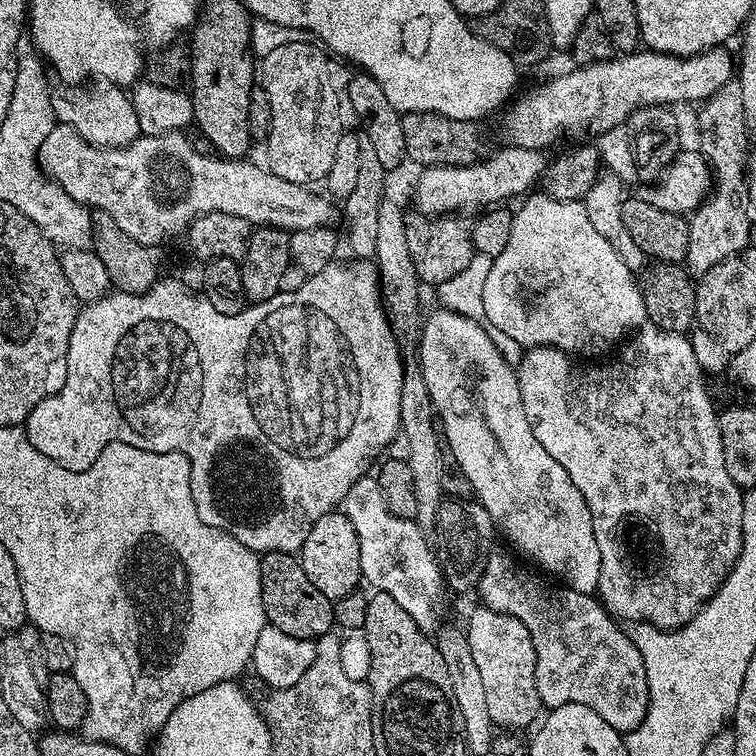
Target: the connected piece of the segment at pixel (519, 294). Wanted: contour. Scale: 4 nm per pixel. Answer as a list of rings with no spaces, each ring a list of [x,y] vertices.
[[[529,195],[523,201],[525,204],[515,209],[510,242],[506,242],[506,250],[492,261],[490,300],[496,303],[500,328],[524,350],[561,348],[580,358],[603,357],[600,356],[603,352],[610,351],[612,347],[615,349],[629,333],[645,323],[648,311],[644,305],[644,294],[639,283],[635,279],[632,281],[633,269],[628,268],[614,246],[610,246],[610,242],[594,230],[590,214],[586,214],[581,201],[539,195]]]

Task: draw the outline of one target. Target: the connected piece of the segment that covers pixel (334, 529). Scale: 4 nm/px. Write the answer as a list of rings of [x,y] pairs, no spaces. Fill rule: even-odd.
[[[343,511],[327,512],[318,518],[318,522],[314,522],[299,550],[298,559],[302,570],[306,570],[306,578],[310,578],[310,582],[314,582],[314,586],[318,586],[318,590],[322,590],[330,601],[338,601],[361,587],[358,534],[354,534],[354,526],[350,526],[350,518],[346,518]]]

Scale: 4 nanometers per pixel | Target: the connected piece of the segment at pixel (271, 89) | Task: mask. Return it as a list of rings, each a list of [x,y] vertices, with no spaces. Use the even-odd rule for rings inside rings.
[[[285,39],[278,46],[274,46],[274,50],[267,52],[258,64],[259,83],[264,85],[266,94],[270,98],[270,134],[266,141],[266,147],[268,147],[266,167],[269,172],[274,173],[278,178],[286,178],[286,182],[294,182],[305,186],[316,186],[319,180],[321,183],[330,174],[330,165],[334,163],[334,154],[338,151],[338,138],[342,135],[342,127],[340,128],[340,100],[342,104],[342,96],[341,93],[340,96],[336,93],[336,84],[332,81],[332,68],[328,65],[330,56],[323,47],[317,46],[315,43],[312,44],[307,44],[304,40]]]

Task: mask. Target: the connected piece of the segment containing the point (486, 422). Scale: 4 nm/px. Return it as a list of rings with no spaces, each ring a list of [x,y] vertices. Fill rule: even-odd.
[[[437,307],[435,311],[429,314],[425,324],[423,321],[418,336],[418,367],[424,375],[426,390],[430,390],[432,407],[442,425],[447,451],[452,451],[456,459],[455,467],[470,478],[475,499],[492,516],[493,525],[512,539],[511,547],[521,557],[529,556],[533,560],[531,563],[537,569],[545,568],[540,570],[549,577],[561,576],[564,579],[561,581],[576,592],[595,593],[600,587],[602,554],[598,554],[590,506],[586,506],[586,498],[582,498],[578,486],[570,482],[566,470],[558,466],[558,462],[546,454],[542,442],[534,438],[534,430],[522,406],[514,368],[504,361],[499,346],[488,337],[483,323],[459,316],[449,308]]]

